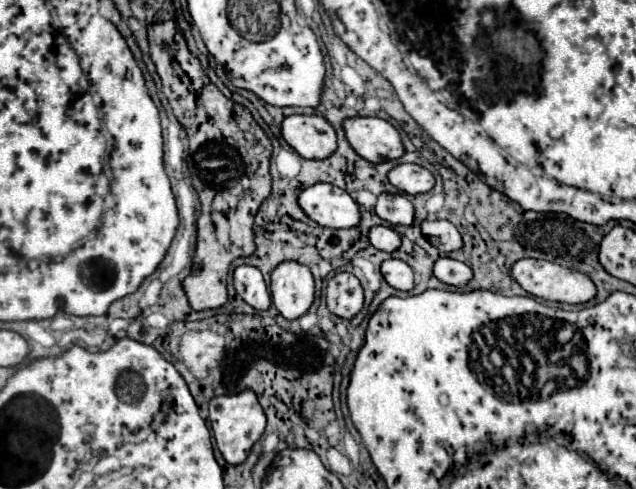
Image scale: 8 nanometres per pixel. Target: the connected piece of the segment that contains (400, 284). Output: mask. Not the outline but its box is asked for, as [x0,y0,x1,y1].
[380,259,414,291]

